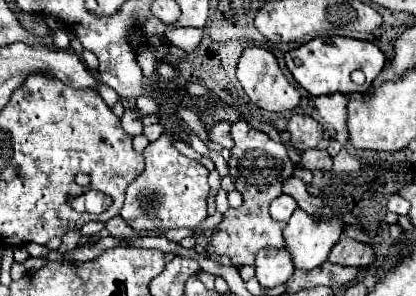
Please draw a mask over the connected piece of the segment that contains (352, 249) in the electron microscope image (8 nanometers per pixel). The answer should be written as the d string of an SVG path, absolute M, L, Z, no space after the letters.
M344 236L340 242L336 242L336 246L332 248L328 262L332 264L340 264L340 266L358 266L364 268L374 260L374 252L368 244L356 242L354 238Z

